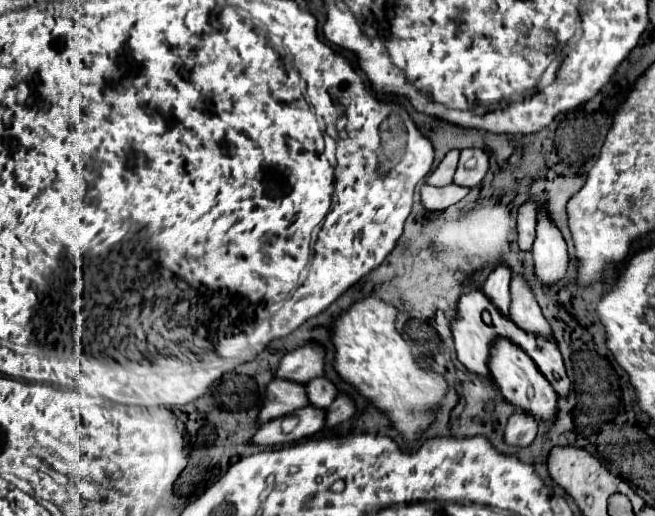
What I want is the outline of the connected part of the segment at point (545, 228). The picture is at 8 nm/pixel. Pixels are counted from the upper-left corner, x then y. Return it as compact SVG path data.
M546 210L538 214L536 242L532 248L532 256L534 256L534 276L544 288L556 286L564 278L570 262L568 248L562 234L550 222Z

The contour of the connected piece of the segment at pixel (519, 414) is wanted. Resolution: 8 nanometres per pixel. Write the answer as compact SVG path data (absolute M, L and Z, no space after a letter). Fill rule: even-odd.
M514 410L504 432L504 442L510 446L530 446L536 438L536 430L538 424L534 418L530 418L524 410Z

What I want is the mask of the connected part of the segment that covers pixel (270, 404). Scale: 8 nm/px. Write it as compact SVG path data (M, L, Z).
M274 378L266 386L266 398L258 412L258 424L262 426L274 418L292 414L294 410L300 410L306 404L308 404L308 398L306 398L304 384Z

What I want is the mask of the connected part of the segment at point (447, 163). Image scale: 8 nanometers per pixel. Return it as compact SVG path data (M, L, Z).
M450 150L444 160L438 164L438 168L426 178L426 184L430 186L446 186L452 182L452 176L454 176L454 170L456 170L456 164L458 164L458 156L460 152L458 150Z

